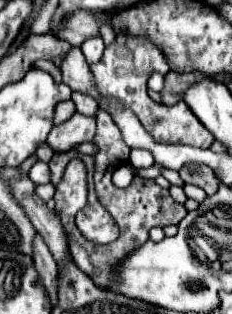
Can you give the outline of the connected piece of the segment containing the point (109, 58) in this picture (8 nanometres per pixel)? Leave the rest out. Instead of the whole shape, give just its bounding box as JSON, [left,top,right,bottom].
[90,32,216,148]

